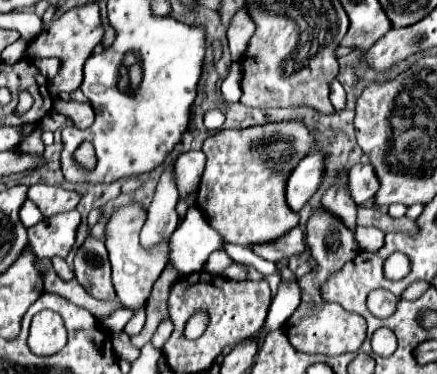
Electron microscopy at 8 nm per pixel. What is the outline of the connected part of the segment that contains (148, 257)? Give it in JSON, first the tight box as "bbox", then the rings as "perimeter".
{"bbox":[105,202,169,308],"perimeter":[[[131,202],[127,206],[117,208],[105,224],[105,246],[109,250],[109,260],[113,266],[113,286],[117,290],[119,302],[123,302],[123,306],[127,308],[141,308],[147,302],[155,280],[167,266],[167,256],[169,256],[169,246],[167,246],[169,240],[159,242],[151,250],[149,248],[143,250],[143,246],[139,244],[139,232],[145,222],[145,216],[147,210],[141,204]]]}

